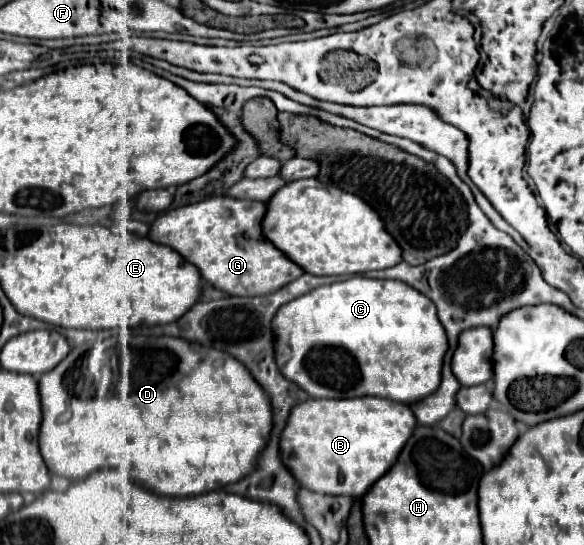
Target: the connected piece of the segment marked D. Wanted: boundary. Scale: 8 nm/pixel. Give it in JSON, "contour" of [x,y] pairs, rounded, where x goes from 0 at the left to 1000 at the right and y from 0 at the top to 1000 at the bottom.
{"contour":[[[233,617],[226,631],[219,635],[219,661],[209,657],[205,635],[178,635],[178,624],[171,628],[144,628],[120,642],[113,661],[106,661],[96,675],[72,686],[65,694],[65,719],[72,734],[72,785],[65,793],[65,822],[72,822],[72,840],[79,844],[79,855],[86,859],[86,870],[110,873],[116,881],[140,881],[151,870],[175,862],[175,859],[202,859],[223,870],[236,888],[247,895],[281,906],[281,910],[332,910],[349,906],[363,899],[377,899],[387,888],[414,881],[421,870],[435,862],[435,844],[445,833],[445,826],[459,811],[459,796],[466,785],[466,760],[462,760],[462,734],[455,719],[442,708],[442,701],[428,690],[428,683],[414,672],[414,664],[401,661],[394,650],[377,646],[370,639],[353,639],[342,631],[322,631],[312,620],[295,617]]]}

